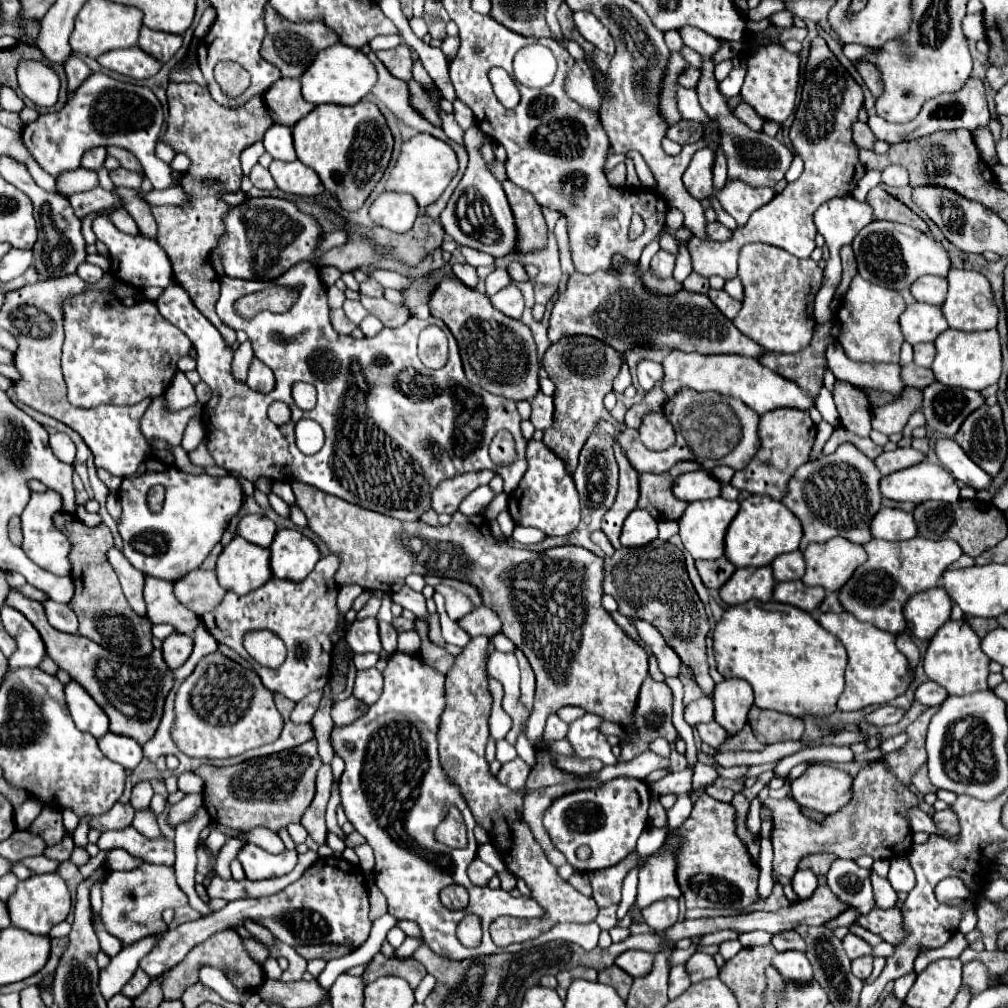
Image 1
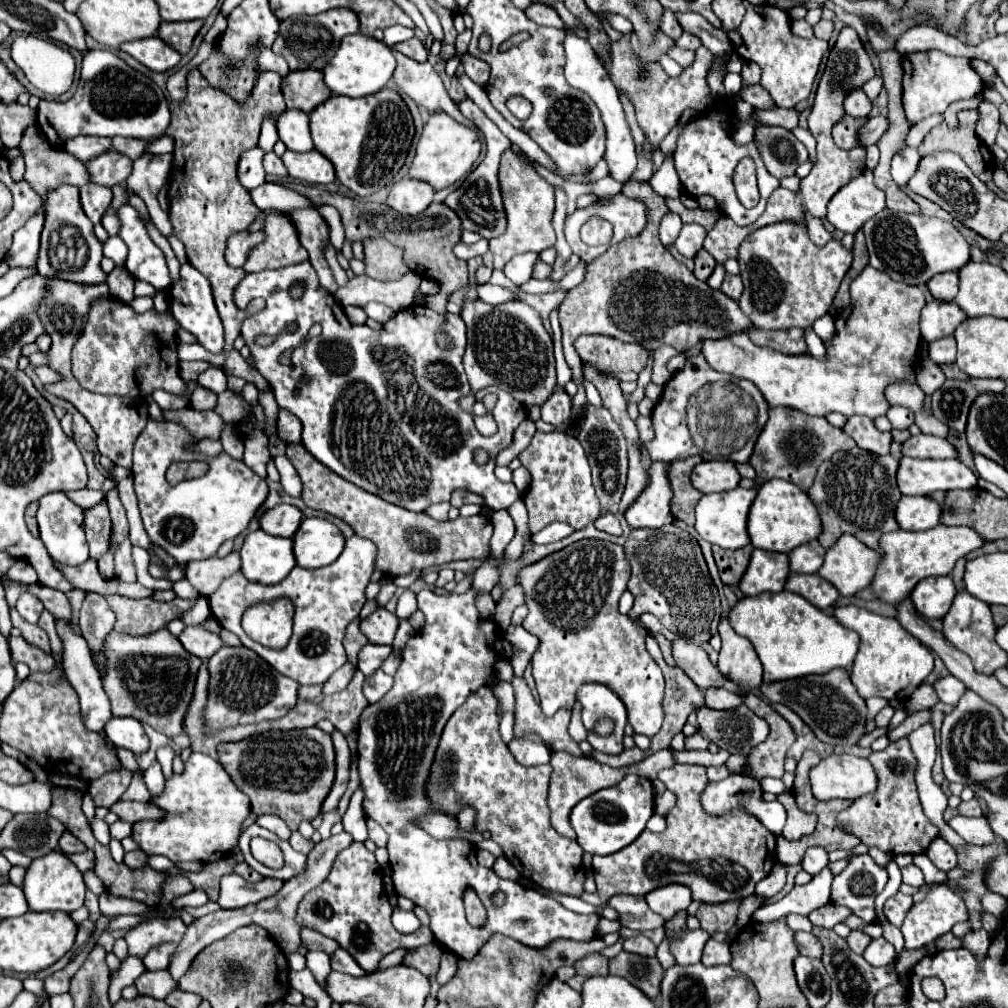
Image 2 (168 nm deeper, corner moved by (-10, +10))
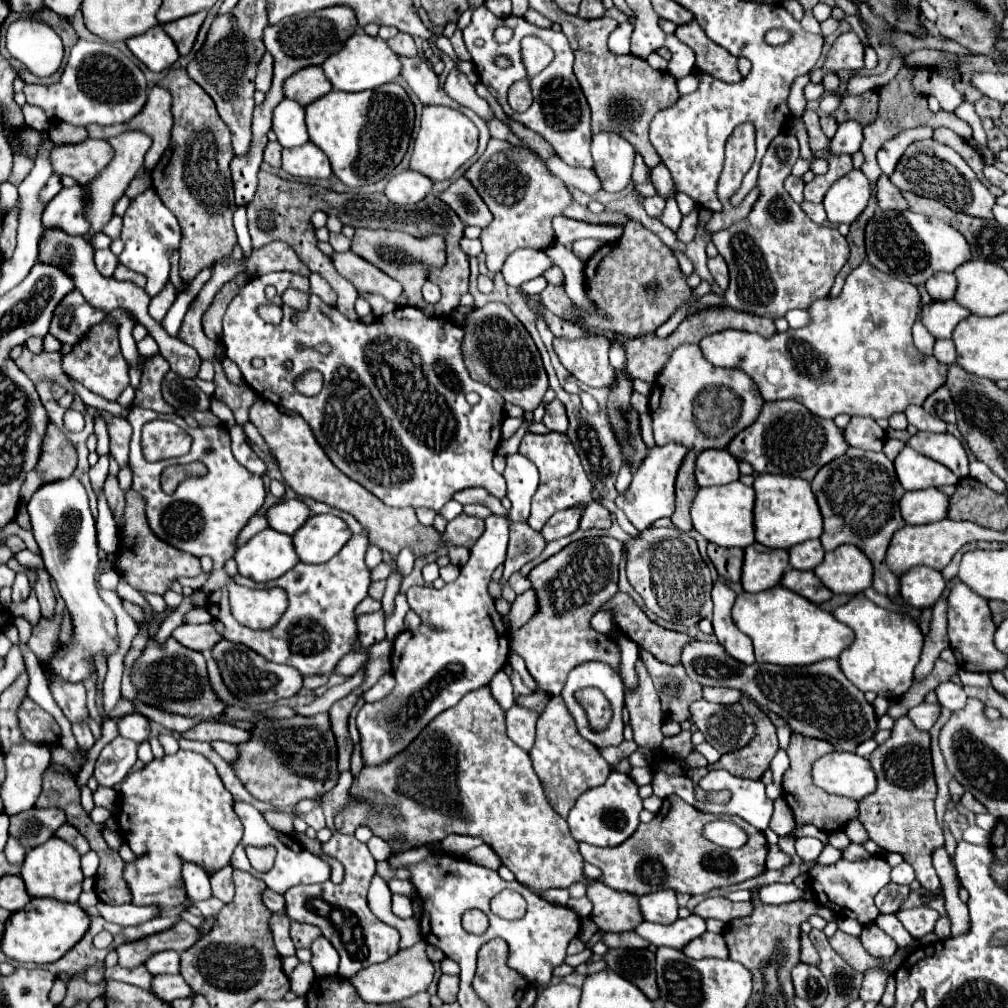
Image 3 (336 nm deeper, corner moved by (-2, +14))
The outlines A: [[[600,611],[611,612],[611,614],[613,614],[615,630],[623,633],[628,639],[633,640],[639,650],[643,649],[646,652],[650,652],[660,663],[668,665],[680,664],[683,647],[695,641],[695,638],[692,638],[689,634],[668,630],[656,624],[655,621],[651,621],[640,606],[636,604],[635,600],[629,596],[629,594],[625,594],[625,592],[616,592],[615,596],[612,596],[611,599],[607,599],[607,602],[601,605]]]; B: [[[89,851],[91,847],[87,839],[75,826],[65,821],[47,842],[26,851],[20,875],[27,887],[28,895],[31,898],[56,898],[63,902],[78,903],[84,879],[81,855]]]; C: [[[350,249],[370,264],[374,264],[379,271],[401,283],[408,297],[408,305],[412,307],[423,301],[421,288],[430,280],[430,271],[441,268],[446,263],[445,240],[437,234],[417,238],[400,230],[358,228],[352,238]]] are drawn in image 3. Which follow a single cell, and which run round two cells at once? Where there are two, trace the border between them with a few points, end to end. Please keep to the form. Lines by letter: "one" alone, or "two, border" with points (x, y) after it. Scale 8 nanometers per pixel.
A: one
B: two, border (55, 835), (65, 839), (81, 854)
C: one

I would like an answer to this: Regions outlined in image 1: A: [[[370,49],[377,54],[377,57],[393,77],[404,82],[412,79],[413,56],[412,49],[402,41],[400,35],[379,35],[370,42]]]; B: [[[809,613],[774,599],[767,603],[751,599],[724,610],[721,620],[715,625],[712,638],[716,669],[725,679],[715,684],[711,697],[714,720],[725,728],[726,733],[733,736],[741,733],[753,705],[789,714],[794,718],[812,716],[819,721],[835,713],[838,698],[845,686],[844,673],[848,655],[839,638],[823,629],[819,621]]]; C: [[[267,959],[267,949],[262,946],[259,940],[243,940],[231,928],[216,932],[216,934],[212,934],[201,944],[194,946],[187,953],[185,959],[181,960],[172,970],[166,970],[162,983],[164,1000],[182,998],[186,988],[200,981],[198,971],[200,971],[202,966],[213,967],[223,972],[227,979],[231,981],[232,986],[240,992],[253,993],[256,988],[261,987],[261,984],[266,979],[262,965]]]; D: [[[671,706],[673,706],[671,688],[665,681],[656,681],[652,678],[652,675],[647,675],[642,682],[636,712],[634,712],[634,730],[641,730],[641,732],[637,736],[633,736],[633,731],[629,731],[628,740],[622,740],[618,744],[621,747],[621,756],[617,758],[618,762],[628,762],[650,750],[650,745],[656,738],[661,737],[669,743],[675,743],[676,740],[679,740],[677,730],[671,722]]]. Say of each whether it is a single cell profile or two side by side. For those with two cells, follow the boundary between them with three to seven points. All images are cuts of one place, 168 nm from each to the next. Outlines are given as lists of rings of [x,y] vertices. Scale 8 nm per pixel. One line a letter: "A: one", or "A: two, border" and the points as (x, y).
A: two, border (403, 42), (388, 49), (381, 49), (376, 53)
B: two, border (725, 679), (727, 677), (744, 679), (751, 686), (754, 704)
C: two, border (243, 940), (242, 944), (245, 951), (261, 965)
D: one

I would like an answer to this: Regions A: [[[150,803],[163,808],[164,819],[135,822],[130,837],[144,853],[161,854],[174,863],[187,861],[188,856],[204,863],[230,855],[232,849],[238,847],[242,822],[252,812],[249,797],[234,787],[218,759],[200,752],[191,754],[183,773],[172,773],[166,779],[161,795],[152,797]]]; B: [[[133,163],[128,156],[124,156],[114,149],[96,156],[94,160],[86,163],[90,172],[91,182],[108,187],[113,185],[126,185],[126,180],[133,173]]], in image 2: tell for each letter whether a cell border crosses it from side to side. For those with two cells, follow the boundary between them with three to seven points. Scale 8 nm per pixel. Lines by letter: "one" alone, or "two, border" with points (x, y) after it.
A: one
B: one

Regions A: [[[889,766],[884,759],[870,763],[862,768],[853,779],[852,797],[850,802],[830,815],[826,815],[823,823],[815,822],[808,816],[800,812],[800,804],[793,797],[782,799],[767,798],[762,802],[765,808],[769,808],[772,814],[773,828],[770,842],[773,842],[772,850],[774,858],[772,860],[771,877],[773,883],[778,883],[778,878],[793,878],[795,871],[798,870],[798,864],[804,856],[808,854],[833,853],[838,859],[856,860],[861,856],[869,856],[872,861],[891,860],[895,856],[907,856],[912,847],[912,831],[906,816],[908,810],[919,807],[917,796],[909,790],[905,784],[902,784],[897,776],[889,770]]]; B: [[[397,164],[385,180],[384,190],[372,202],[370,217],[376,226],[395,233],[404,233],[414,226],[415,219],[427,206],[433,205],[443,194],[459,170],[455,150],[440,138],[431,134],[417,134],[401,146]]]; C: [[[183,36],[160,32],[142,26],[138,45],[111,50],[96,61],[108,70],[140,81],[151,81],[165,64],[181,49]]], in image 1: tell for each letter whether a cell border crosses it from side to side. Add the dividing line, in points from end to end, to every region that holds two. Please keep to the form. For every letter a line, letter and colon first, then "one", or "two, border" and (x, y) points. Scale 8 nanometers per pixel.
A: one
B: two, border (384, 190), (409, 193), (421, 210)
C: two, border (137, 45), (150, 54), (162, 63)

